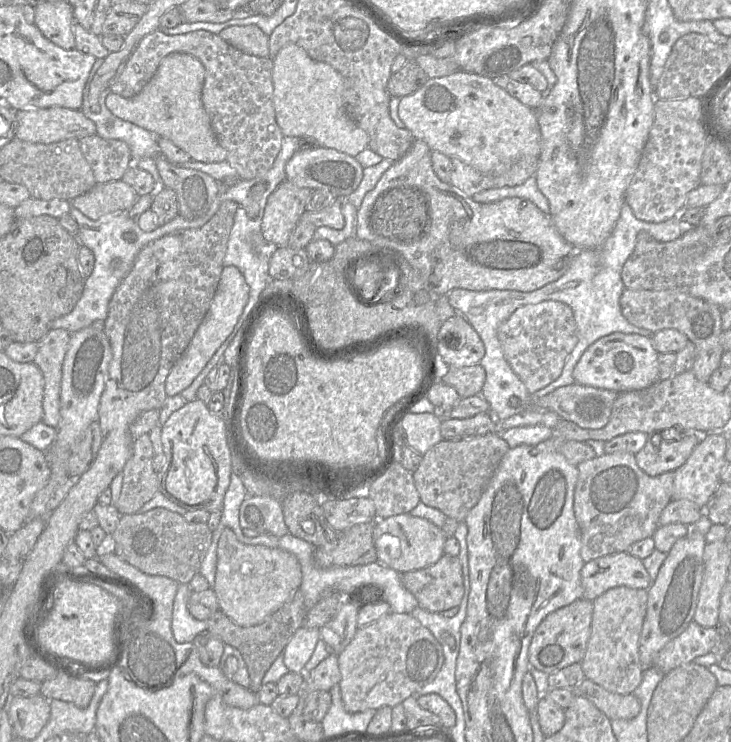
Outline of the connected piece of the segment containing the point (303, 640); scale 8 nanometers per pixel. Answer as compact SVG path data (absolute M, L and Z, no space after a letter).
M302 625L296 630L283 652L284 663L290 672L303 673L319 639L319 628Z

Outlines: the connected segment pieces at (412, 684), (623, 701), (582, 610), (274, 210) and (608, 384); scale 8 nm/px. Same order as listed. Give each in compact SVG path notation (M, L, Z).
M389 612L358 628L337 658L343 706L356 713L401 704L433 681L443 665L444 653L431 631L411 614Z
M587 678L573 690L591 701L610 720L632 719L641 709L641 703L633 693L622 695L610 692Z
M581 598L546 616L530 643L530 667L551 674L574 663L581 663L591 635L593 610L593 601Z
M284 180L268 197L261 221L261 233L272 247L285 246L306 211L312 189Z
M614 332L591 344L574 367L576 383L622 393L645 389L659 380L658 352L652 337Z

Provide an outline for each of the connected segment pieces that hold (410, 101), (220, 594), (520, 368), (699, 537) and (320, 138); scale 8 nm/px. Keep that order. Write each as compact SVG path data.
M459 70L447 76L429 78L413 94L401 97L398 115L414 139L422 140L431 150L458 158L481 172L540 154L537 111L521 103L487 76Z
M230 528L221 533L212 589L219 609L237 625L250 627L264 622L292 598L301 581L300 564L294 554L280 547L244 544Z
M553 300L517 308L499 326L497 335L506 361L531 394L561 375L565 361L578 341L577 325L571 308Z
M696 528L678 539L667 553L656 579L648 591L647 609L639 640L640 662L644 669L653 665L654 657L672 639L679 636L693 620L704 574L705 535Z
M286 44L273 59L272 83L276 122L283 136L310 137L317 146L332 148L352 157L368 147L368 134L345 110L342 76L329 64L312 59L303 48L295 44Z

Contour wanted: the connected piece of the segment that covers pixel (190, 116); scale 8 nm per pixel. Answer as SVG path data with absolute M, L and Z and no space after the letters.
M171 53L161 61L154 76L137 95L125 98L110 91L106 97L106 106L115 116L140 126L157 137L171 140L193 160L222 162L227 158L227 151L220 145L202 103L205 75L204 65L193 55Z

